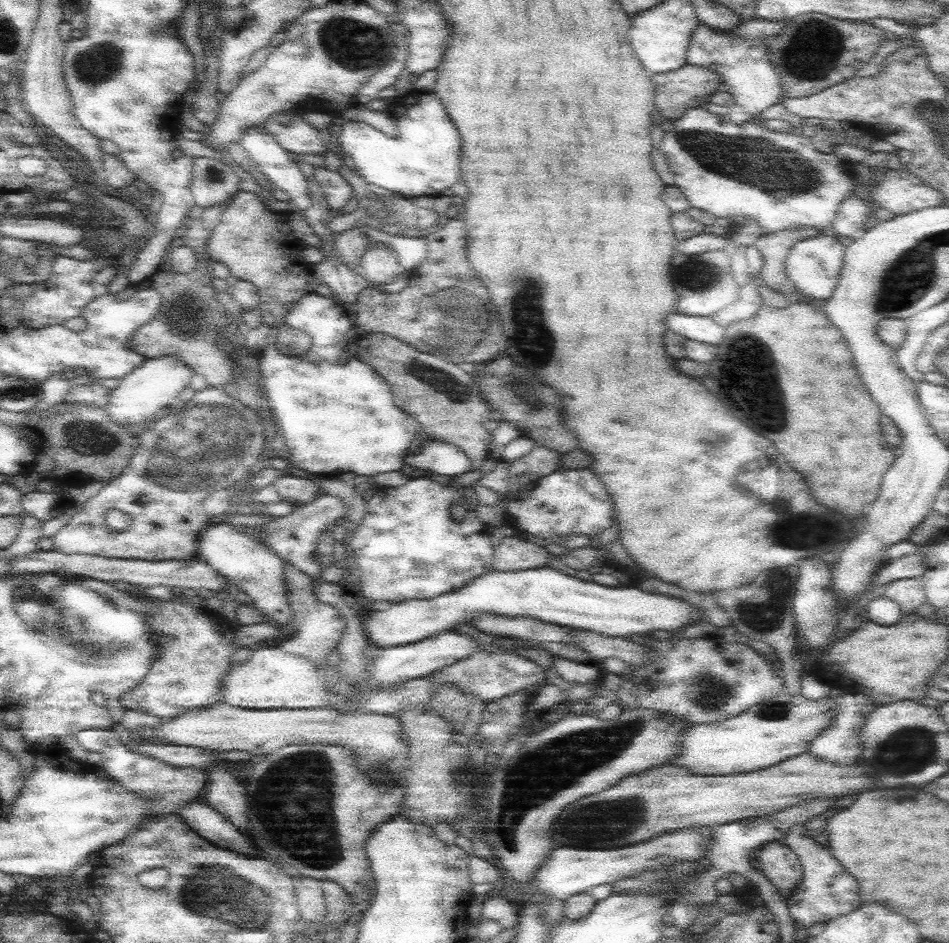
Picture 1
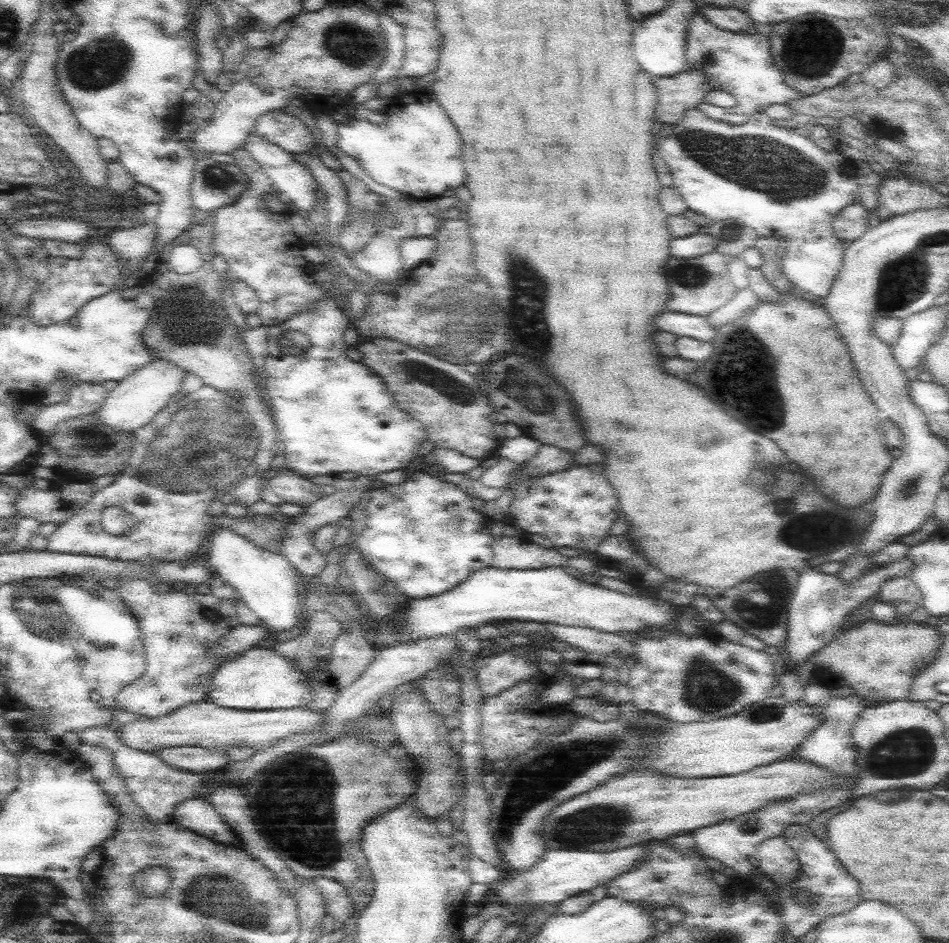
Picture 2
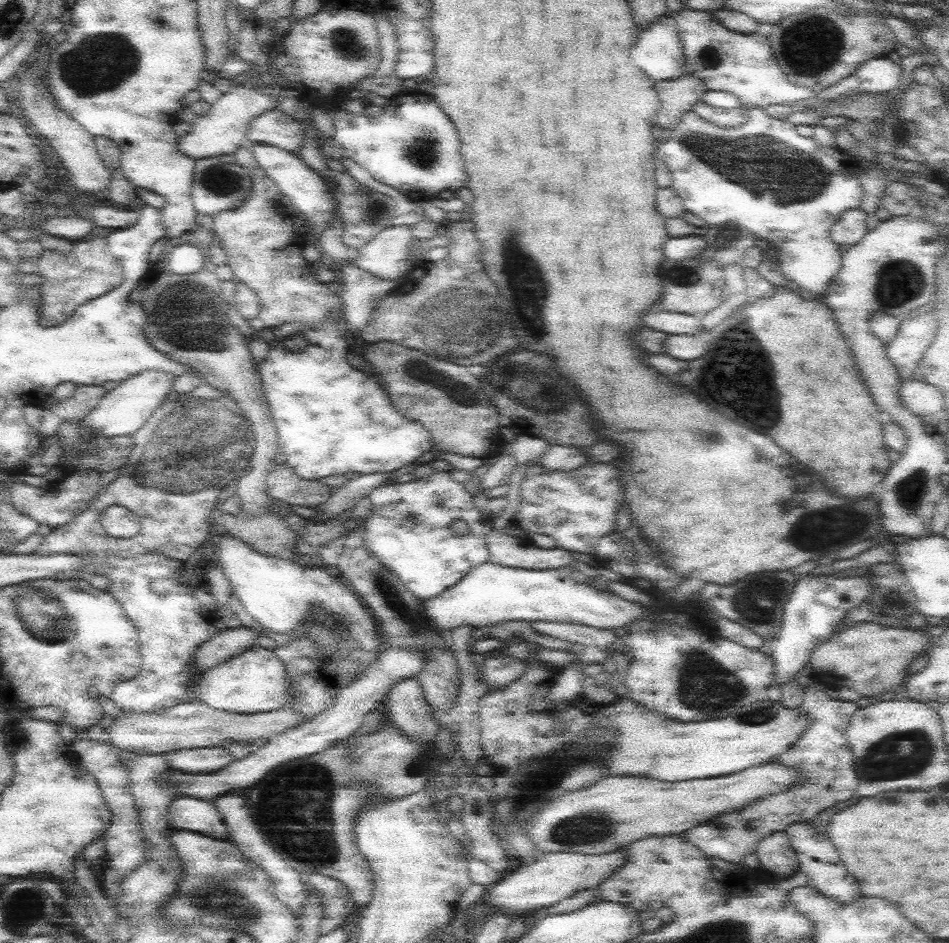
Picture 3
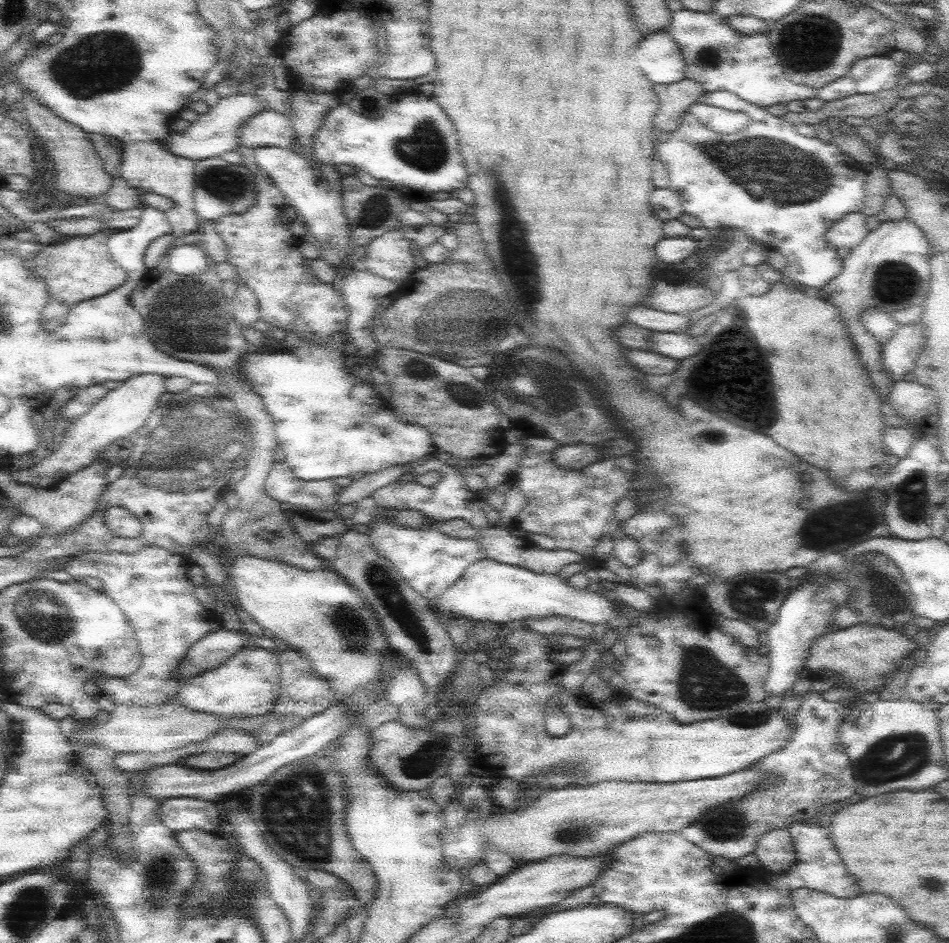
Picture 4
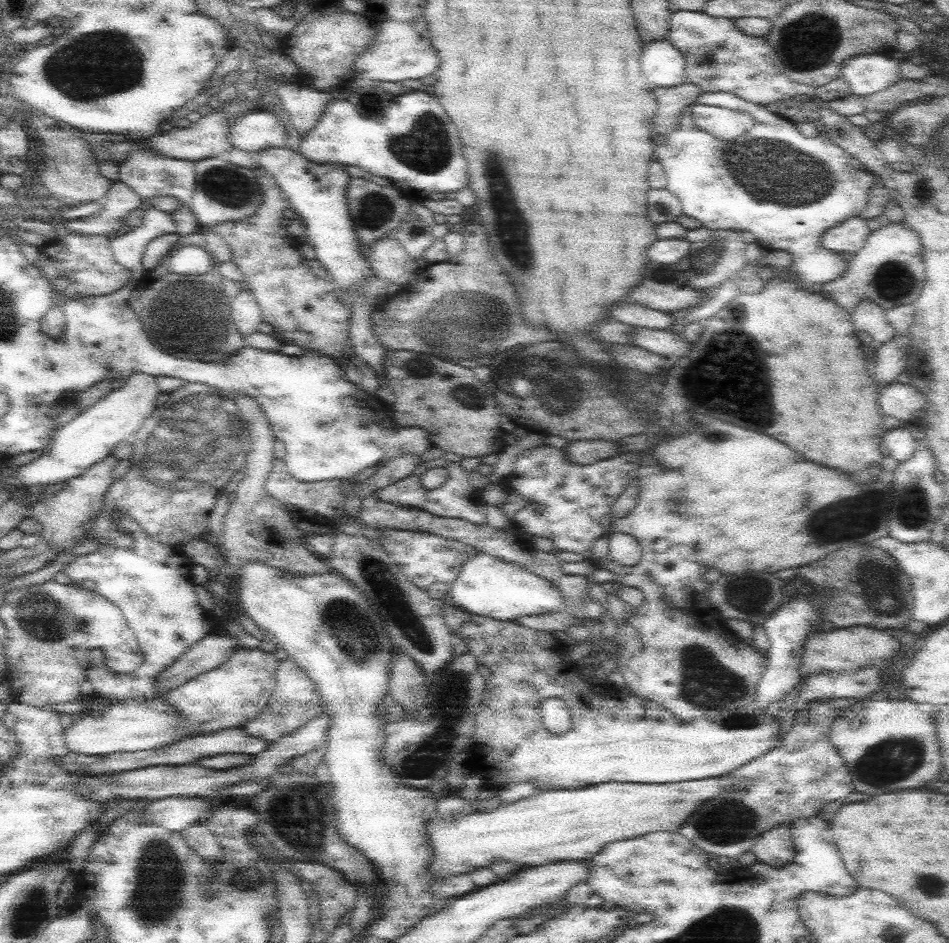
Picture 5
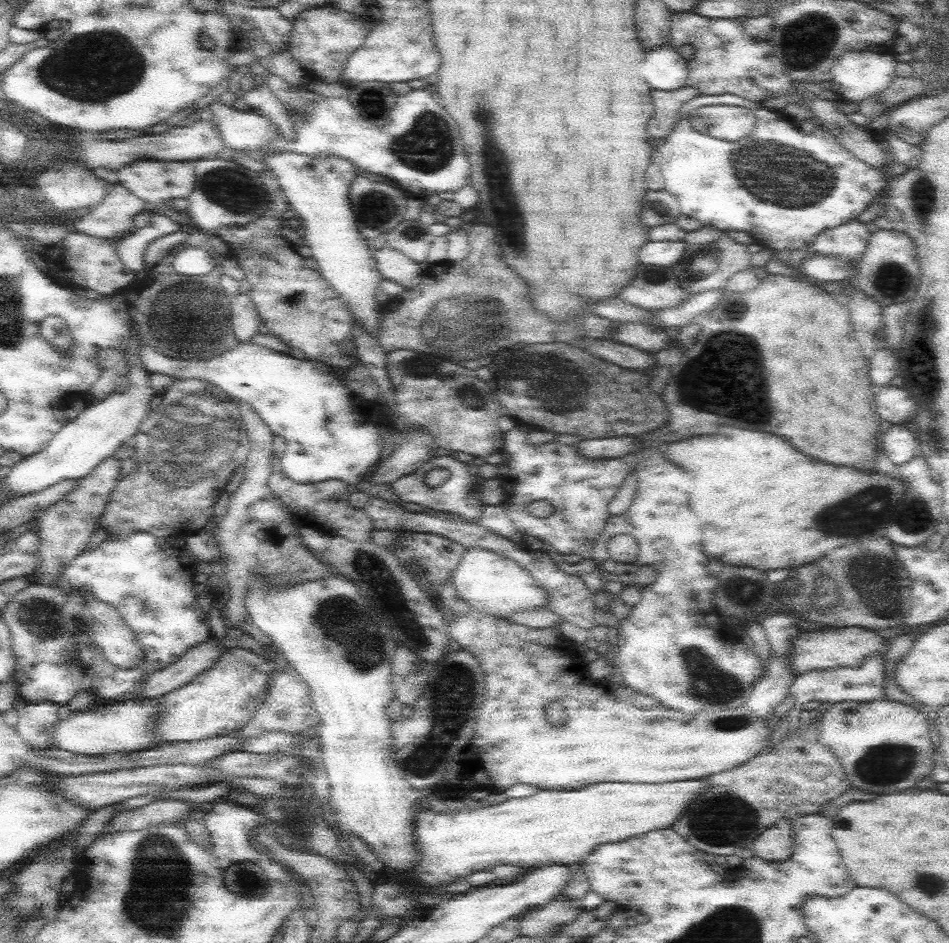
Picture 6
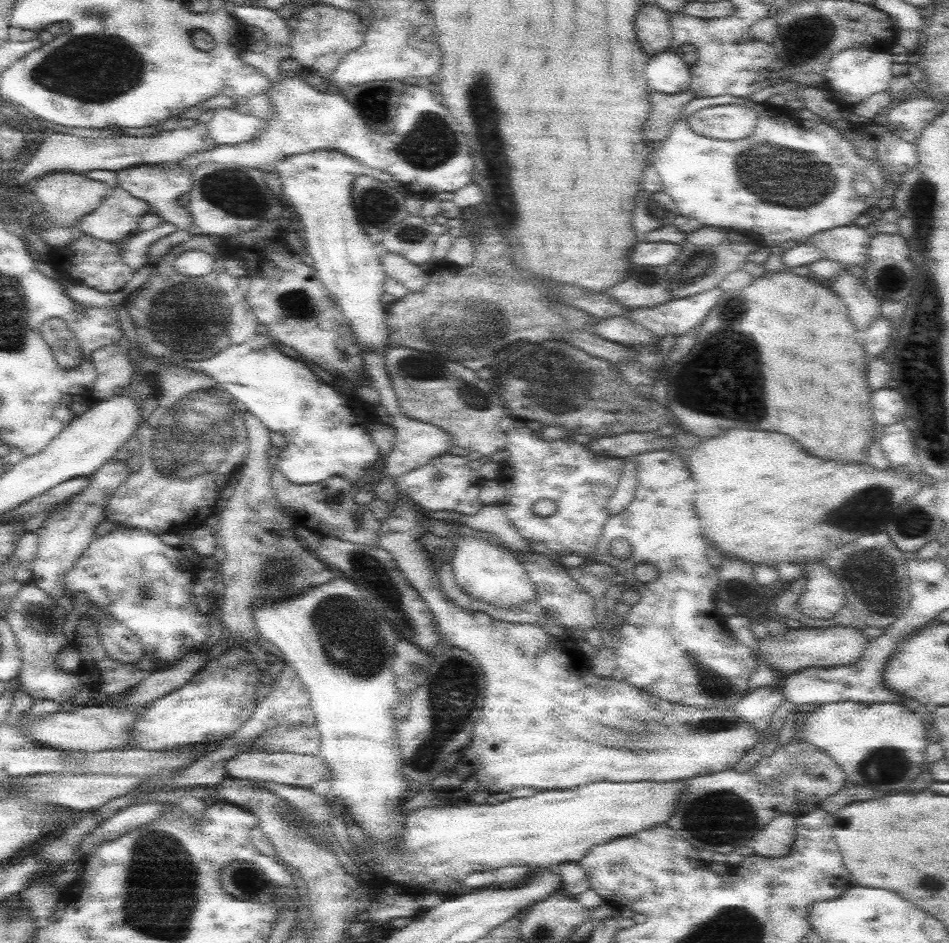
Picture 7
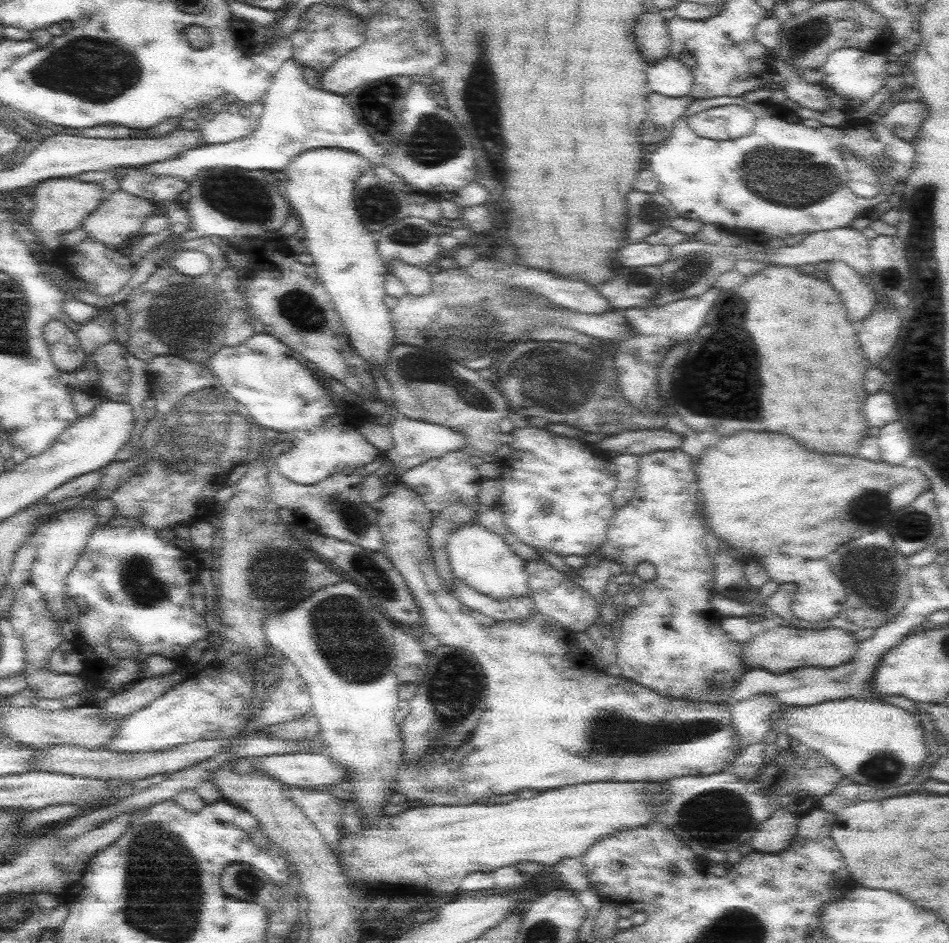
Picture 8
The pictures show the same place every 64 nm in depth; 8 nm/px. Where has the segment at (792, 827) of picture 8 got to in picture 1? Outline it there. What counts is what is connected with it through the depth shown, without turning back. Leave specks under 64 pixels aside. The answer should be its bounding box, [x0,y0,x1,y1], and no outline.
[758,840,803,898]

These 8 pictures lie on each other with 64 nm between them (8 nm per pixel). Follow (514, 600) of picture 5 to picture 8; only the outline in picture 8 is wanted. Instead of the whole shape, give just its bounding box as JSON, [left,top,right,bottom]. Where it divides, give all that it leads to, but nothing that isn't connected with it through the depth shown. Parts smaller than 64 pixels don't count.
[446,519,529,600]

